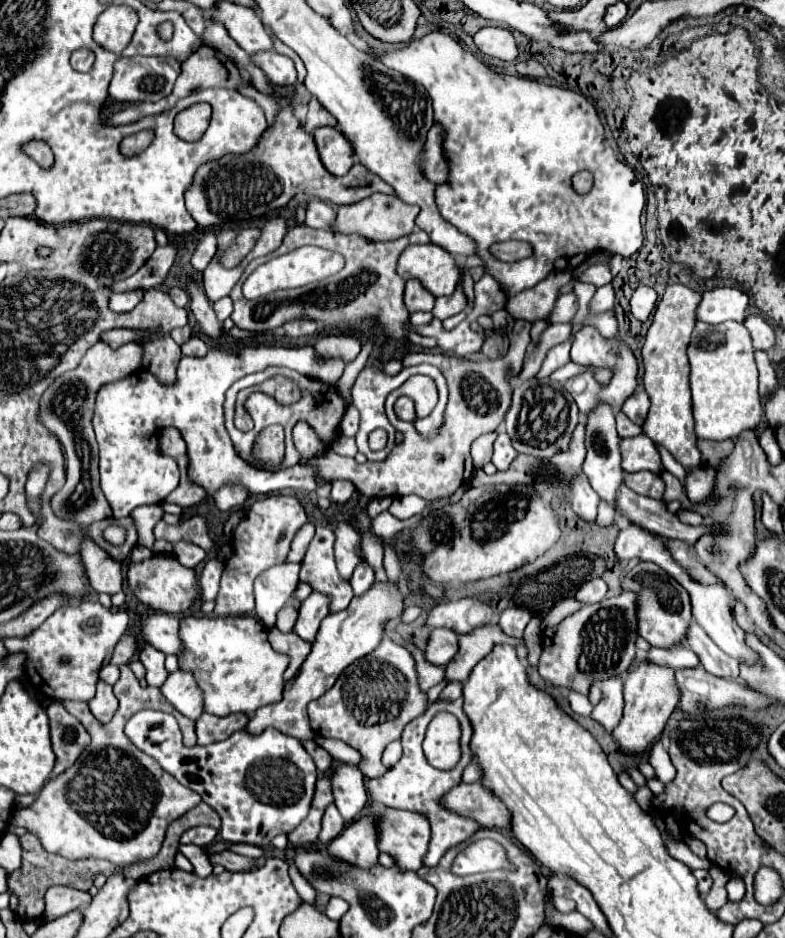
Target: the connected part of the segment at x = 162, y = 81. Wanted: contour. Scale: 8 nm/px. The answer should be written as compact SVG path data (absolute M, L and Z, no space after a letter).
M132 56L132 58L118 58L114 64L114 76L110 82L110 98L120 102L158 102L166 98L174 82L180 74L180 62L174 58L146 58L146 56Z

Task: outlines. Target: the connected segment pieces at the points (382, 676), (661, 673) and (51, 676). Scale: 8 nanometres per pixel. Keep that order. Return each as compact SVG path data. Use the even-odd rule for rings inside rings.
M384 638L380 646L346 668L336 684L320 698L308 704L312 730L324 738L338 738L356 748L364 762L360 770L368 778L378 778L386 772L380 756L388 742L400 740L408 722L424 714L428 708L426 694L418 686L418 672L412 654Z
M640 662L632 670L628 670L626 682L624 682L624 716L620 724L614 728L612 736L620 746L622 754L640 754L646 748L650 748L654 742L658 742L660 734L666 728L666 722L670 714L676 708L678 702L678 690L674 680L674 670L658 664Z
M82 600L76 604L68 604L58 608L52 616L44 620L40 628L36 628L26 638L4 638L4 646L8 652L24 652L26 654L26 676L32 678L32 686L42 690L42 694L50 700L84 700L88 702L96 694L96 682L98 672L102 666L110 662L110 656L114 652L116 642L128 628L128 612L118 610L110 612L96 600Z

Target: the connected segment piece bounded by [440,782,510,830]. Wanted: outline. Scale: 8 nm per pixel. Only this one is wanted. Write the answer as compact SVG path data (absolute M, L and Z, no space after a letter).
M458 784L440 798L440 804L464 818L476 820L482 828L510 830L508 810L482 784Z

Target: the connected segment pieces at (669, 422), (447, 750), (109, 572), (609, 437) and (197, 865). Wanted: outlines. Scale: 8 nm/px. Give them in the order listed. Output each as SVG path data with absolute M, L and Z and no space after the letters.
M682 284L666 286L664 296L656 304L652 324L646 332L646 340L640 350L642 362L644 362L642 382L652 400L650 412L642 424L642 434L652 438L662 448L666 448L688 470L700 464L700 452L696 448L696 432L694 432L694 422L692 422L690 386L688 386L690 366L688 366L688 356L686 356L686 346L696 324L698 302L700 302L698 292Z
M440 712L431 720L423 741L423 751L430 766L450 770L460 760L461 729L451 713Z
M84 542L84 550L82 550L82 560L86 564L86 572L88 572L88 580L90 586L96 592L106 592L106 594L116 594L124 588L124 572L122 566L114 560L108 558L108 554L92 544L92 542Z
M599 402L596 410L586 418L586 460L584 460L584 474L590 482L590 486L598 492L602 500L606 500L610 506L616 506L616 494L622 484L624 470L620 468L620 448L618 448L620 436L616 432L614 422L614 410L606 402Z
M180 844L178 850L192 863L196 875L206 878L206 876L212 874L208 854L202 850L202 847L193 844Z

